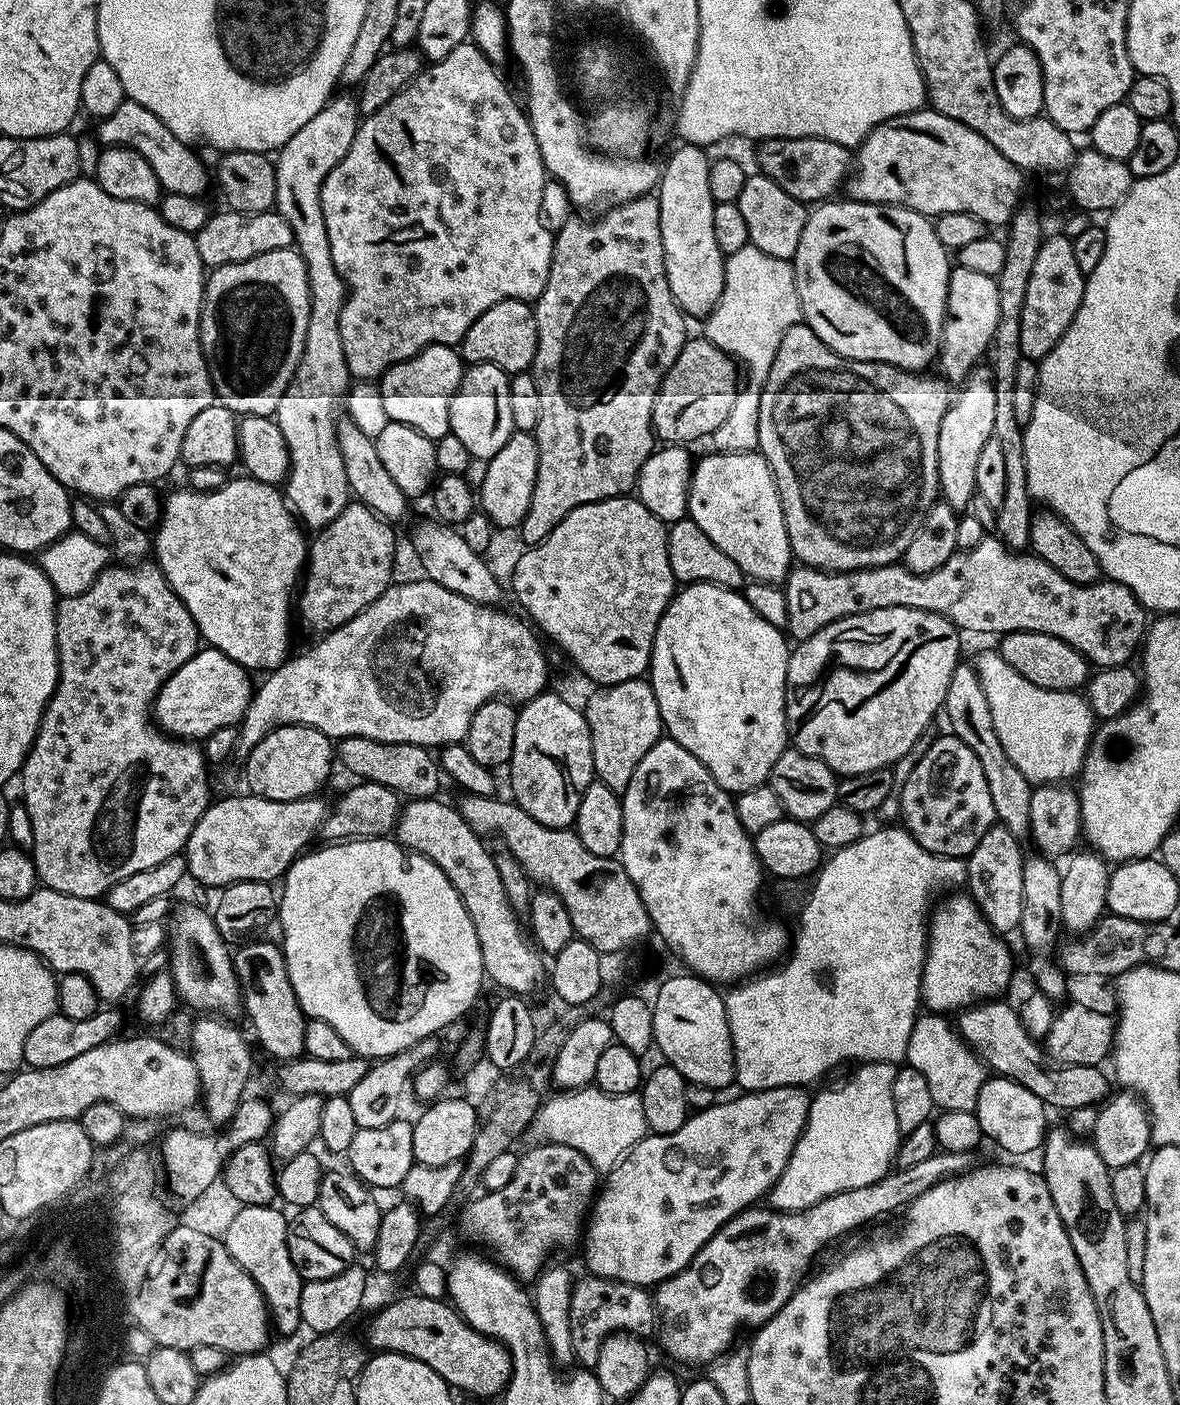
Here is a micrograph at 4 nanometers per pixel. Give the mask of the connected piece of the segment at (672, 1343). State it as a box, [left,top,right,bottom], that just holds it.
[654,1152,973,1365]

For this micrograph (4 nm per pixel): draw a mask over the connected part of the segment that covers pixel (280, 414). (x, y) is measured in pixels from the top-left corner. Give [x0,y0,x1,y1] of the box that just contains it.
[274,94,362,530]

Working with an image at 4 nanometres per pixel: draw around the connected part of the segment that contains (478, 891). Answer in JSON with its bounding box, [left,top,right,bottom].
[394,798,546,994]

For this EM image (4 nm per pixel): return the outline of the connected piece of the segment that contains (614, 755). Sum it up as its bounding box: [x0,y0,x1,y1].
[583,678,664,794]

